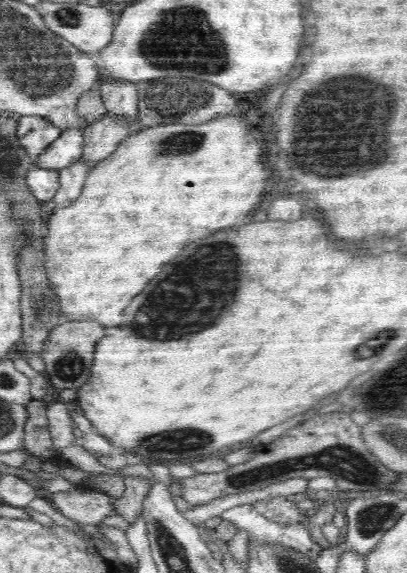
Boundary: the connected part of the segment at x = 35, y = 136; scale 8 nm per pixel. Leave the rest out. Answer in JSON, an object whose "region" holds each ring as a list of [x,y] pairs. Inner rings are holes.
{"region":[[[41,116],[18,117],[17,137],[29,157],[41,155],[60,135],[61,129]]]}

